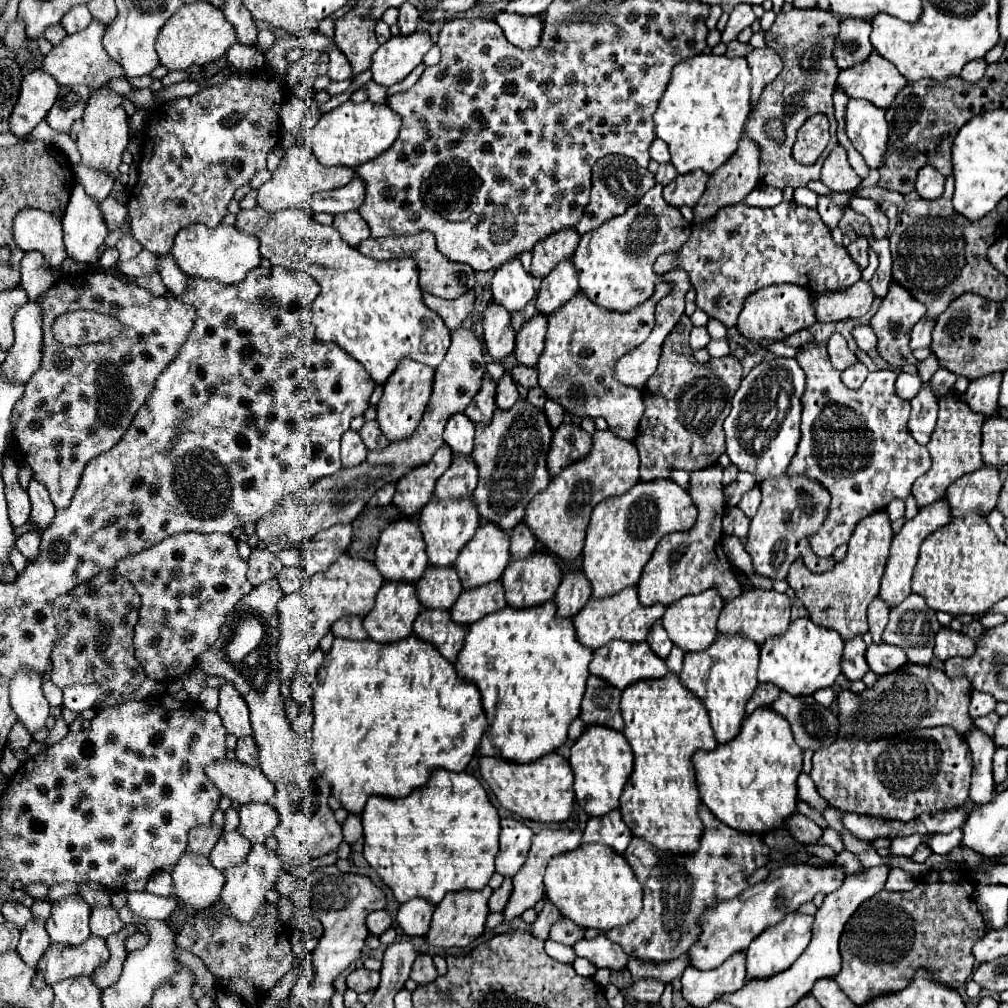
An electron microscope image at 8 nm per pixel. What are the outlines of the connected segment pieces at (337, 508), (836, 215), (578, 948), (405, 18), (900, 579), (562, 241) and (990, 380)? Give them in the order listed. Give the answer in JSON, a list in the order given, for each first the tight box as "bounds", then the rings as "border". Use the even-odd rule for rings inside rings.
[{"bounds":[256,329,486,547],"border":[[[456,329],[452,331],[452,343],[444,357],[444,361],[436,367],[434,377],[434,393],[430,397],[430,403],[426,407],[426,413],[412,437],[392,441],[388,447],[380,451],[370,451],[366,461],[360,465],[354,465],[352,469],[340,469],[340,473],[334,473],[332,477],[322,477],[316,481],[316,485],[310,485],[306,489],[300,489],[292,493],[292,497],[284,497],[280,503],[280,509],[276,513],[270,513],[268,517],[262,517],[256,523],[256,535],[262,543],[280,543],[282,539],[294,547],[300,547],[308,539],[312,539],[318,531],[328,529],[338,523],[352,523],[354,517],[364,509],[368,499],[390,481],[402,479],[410,469],[424,465],[432,459],[436,449],[444,443],[442,431],[446,425],[446,419],[454,413],[460,413],[466,409],[468,401],[478,393],[482,375],[486,373],[486,361],[482,355],[482,345],[474,331]]]},{"bounds":[818,197,842,229],"border":[[[820,197],[818,201],[818,213],[822,217],[822,221],[828,225],[828,229],[834,229],[842,217],[842,207],[838,207],[836,203],[832,203],[826,197]]]},{"bounds":[572,935,626,969],"border":[[[598,935],[594,939],[580,939],[572,945],[576,957],[590,959],[596,967],[608,967],[608,969],[624,969],[626,967],[626,953],[620,949],[620,945],[612,943],[606,935]]]},{"bounds":[398,3,418,33],"border":[[[404,3],[400,7],[400,17],[398,17],[398,25],[400,25],[400,33],[414,33],[416,31],[416,21],[418,21],[418,11],[414,9],[412,3]]]},{"bounds":[880,499,952,605],"border":[[[940,499],[940,501],[934,501],[932,505],[926,505],[924,509],[918,511],[918,515],[910,521],[904,523],[904,527],[900,529],[900,533],[894,535],[892,539],[892,547],[890,547],[890,557],[888,557],[888,563],[886,563],[886,569],[884,569],[884,577],[882,577],[882,587],[880,587],[880,597],[890,605],[898,605],[902,603],[912,591],[910,591],[910,581],[912,581],[912,571],[914,571],[914,565],[916,565],[916,559],[918,559],[918,549],[922,545],[922,541],[936,529],[940,529],[942,525],[946,525],[950,521],[952,513],[948,511],[948,501],[946,499]]]},{"bounds":[530,229,582,277],"border":[[[560,229],[560,233],[550,233],[544,237],[544,241],[532,249],[534,259],[530,273],[536,277],[546,277],[558,261],[574,255],[580,239],[582,237],[576,233],[576,229]]]},{"bounds":[964,373,1002,417],"border":[[[992,373],[992,377],[980,377],[980,381],[970,381],[964,399],[972,411],[984,413],[986,417],[994,415],[998,409],[1002,373]]]}]

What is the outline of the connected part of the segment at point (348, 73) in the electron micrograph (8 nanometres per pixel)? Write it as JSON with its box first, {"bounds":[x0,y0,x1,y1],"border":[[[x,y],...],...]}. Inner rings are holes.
{"bounds":[326,45,354,81],"border":[[[330,45],[326,49],[326,53],[328,53],[328,59],[330,59],[328,77],[332,81],[344,81],[344,79],[352,79],[354,77],[352,67],[350,67],[350,61],[340,53],[340,49],[336,49],[336,45]]]}

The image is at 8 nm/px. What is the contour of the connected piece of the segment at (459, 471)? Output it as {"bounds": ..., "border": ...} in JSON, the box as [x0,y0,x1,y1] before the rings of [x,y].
{"bounds":[434,455,478,499],"border":[[[472,455],[454,457],[452,465],[438,479],[434,493],[438,499],[464,497],[474,491],[476,483],[478,483],[478,469],[476,469],[476,461],[472,461]]]}

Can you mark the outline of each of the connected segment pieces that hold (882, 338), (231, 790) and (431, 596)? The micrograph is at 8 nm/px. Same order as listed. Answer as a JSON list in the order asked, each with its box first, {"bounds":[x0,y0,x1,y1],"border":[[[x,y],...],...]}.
[{"bounds":[870,281,926,367],"border":[[[890,281],[888,295],[882,299],[880,309],[876,311],[876,315],[870,321],[870,327],[874,329],[874,333],[878,337],[878,351],[880,351],[882,359],[886,359],[894,367],[902,367],[906,363],[918,365],[919,361],[914,359],[912,351],[908,349],[908,341],[910,341],[912,327],[920,321],[920,317],[924,313],[926,313],[926,309],[924,309],[924,305],[920,305],[920,301],[916,301],[902,285],[896,285],[896,281]]]},{"bounds":[206,761,274,805],"border":[[[216,761],[208,765],[206,775],[226,797],[240,805],[268,801],[274,795],[274,785],[264,777],[260,767],[242,765],[240,761]]]},{"bounds":[416,565,462,609],"border":[[[430,565],[424,571],[424,577],[416,583],[416,595],[428,609],[450,609],[462,589],[460,577],[456,577],[456,569],[452,565],[446,569],[436,569]]]}]

